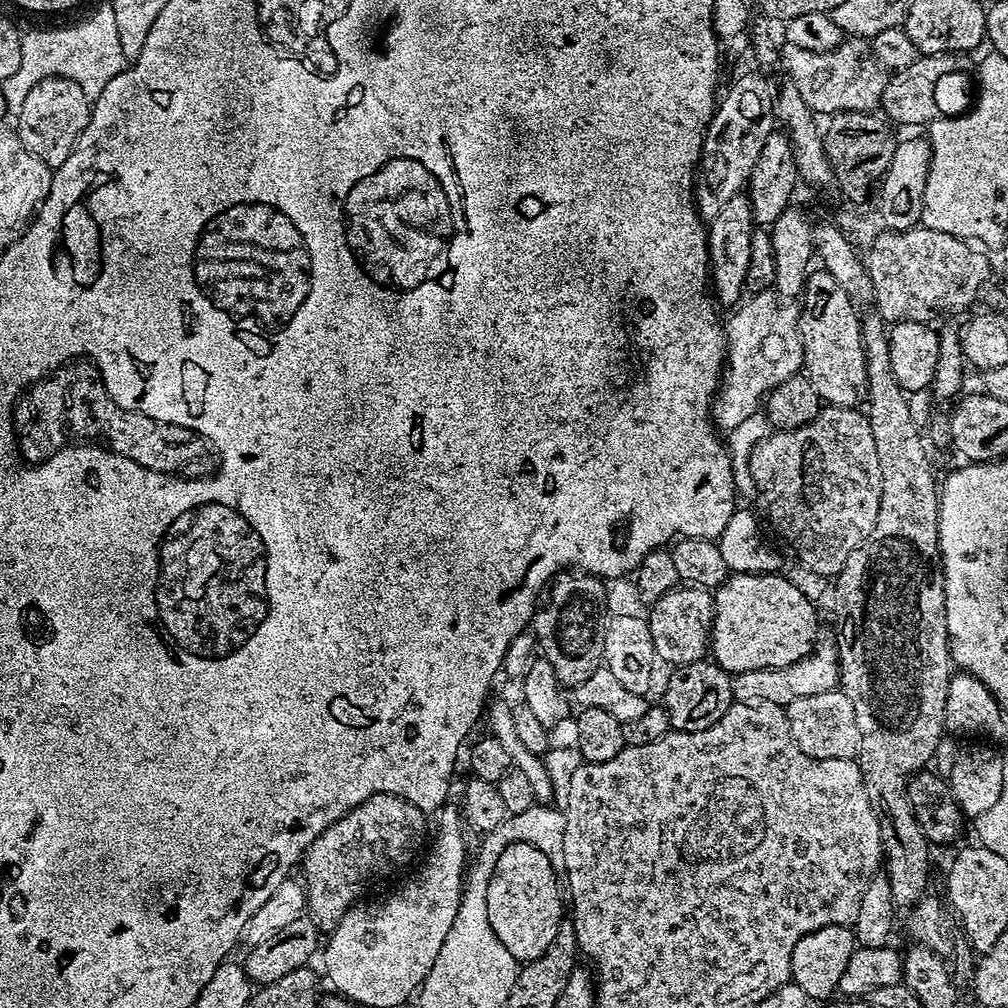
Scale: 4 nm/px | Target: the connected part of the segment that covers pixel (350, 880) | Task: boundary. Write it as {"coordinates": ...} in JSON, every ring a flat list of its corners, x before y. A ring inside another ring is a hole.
{"coordinates":[[385,792,374,794,354,810,350,810,338,822,331,824,304,853,302,883,308,899,307,915,316,923,321,933,331,934,342,922,342,918,361,899,360,896,375,880,384,880,391,872,404,868,416,856,424,844,424,820,426,814,408,800,391,796]]}

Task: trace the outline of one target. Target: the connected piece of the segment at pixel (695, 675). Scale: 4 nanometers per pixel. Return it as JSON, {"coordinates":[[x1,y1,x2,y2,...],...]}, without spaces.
{"coordinates":[[705,658,698,662,682,664,671,669,664,684,662,707,670,718,672,728,678,732,697,732,714,726,726,714,732,699,732,676,719,664]]}

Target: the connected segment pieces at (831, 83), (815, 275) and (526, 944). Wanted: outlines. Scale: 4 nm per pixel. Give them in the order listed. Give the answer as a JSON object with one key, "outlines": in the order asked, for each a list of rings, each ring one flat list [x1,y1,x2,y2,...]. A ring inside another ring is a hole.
{"outlines":[[[845,38,834,50,825,52,798,50,798,46,784,44,779,54,779,67,788,71,787,79,798,86,802,102,806,102,812,113,872,112,880,108,886,72,873,60,867,39]],[[823,270,809,271,804,284,800,309,800,334,804,351,803,375,818,390,821,401,828,406,850,408,865,399,866,354,862,350,860,312,855,308,853,297,848,295,834,278]],[[514,842,502,850,498,862,494,866,494,874,490,878,490,886,486,890,486,910,490,918,490,926,494,926,494,934,498,934,502,946,514,954,518,962,536,960,554,942,558,933,561,917,565,915,566,908,560,905,562,893,555,880,554,866,550,866,550,858,538,850,538,846,530,846,526,842]]]}

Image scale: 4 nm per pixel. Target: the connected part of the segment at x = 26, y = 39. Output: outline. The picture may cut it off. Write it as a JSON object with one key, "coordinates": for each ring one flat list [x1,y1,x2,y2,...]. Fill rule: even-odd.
{"coordinates":[[111,3,104,5,89,20,80,20,77,24,68,24,65,28,40,28,37,32,23,33,22,66,6,82,3,89,6,94,6,106,9,113,19,112,26,94,51,76,61,76,78,82,89,98,95,98,106,90,106,86,124,71,126,61,122,54,122,42,118,38,118,25,114,18]]}

